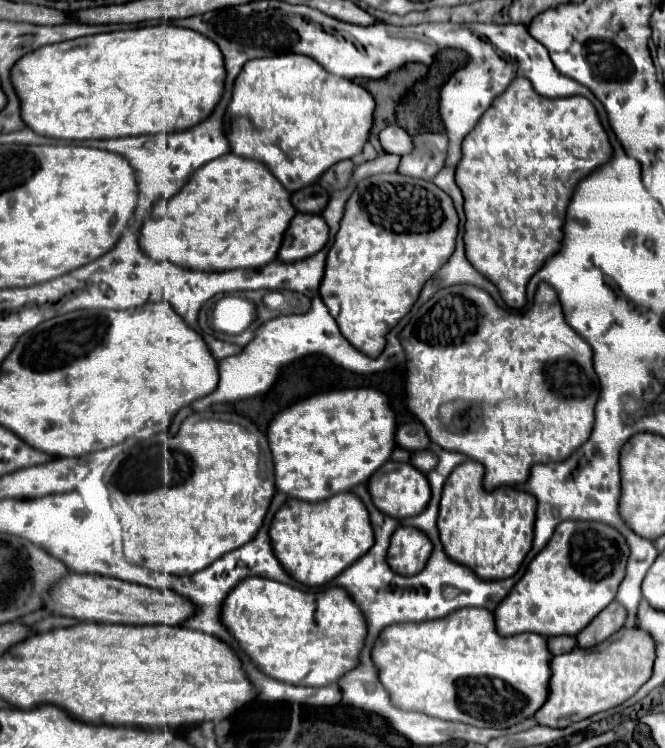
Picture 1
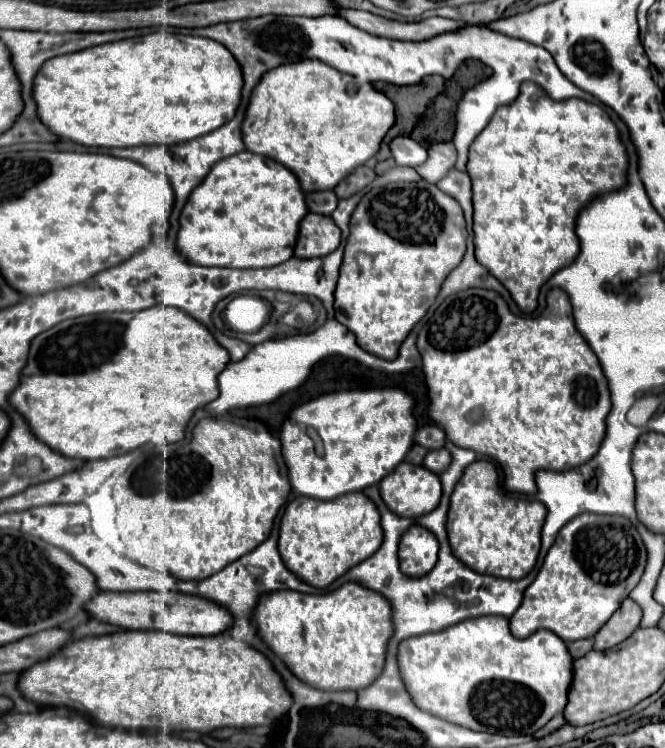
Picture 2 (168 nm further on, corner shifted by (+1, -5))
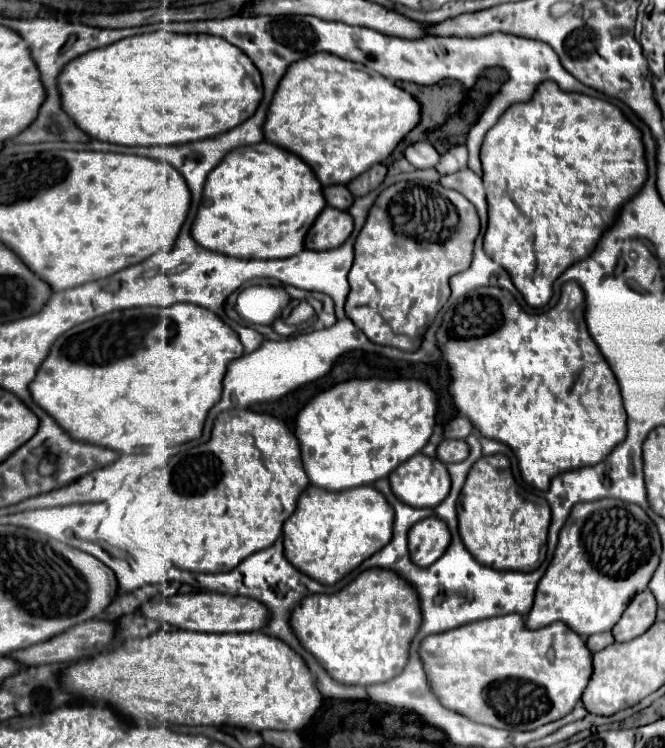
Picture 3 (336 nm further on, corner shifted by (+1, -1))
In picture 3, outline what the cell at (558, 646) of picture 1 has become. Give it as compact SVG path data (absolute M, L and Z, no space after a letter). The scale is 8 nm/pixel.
M596 633L596 635L590 635L590 637L586 639L586 647L588 647L592 653L608 647L610 643L614 643L612 633Z

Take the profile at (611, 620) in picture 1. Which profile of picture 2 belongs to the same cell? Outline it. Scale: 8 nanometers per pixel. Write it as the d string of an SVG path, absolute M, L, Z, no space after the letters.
M624 599L620 609L608 619L608 623L596 633L594 649L610 649L628 639L642 621L642 609L632 599Z

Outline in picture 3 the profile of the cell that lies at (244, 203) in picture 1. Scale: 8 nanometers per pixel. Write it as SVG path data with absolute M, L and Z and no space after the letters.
M260 141L256 145L232 149L218 167L210 171L204 183L202 203L192 223L192 237L200 247L236 259L286 259L304 249L304 235L324 207L322 185L312 169L294 153Z

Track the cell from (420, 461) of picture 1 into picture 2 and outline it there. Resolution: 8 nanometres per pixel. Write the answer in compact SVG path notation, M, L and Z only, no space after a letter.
M434 449L434 451L428 451L428 455L424 459L424 465L440 475L450 465L450 457L452 457L450 451L446 451L446 449Z

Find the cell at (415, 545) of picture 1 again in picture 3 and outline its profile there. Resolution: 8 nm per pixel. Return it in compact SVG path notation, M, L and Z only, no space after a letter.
M426 517L408 531L408 553L418 567L430 567L446 551L448 543L448 527L438 517Z

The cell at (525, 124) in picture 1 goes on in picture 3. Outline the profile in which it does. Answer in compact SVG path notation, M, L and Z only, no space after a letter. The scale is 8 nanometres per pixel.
M542 81L532 99L510 105L486 133L482 149L482 179L488 201L486 255L510 273L514 287L530 307L542 307L552 297L552 283L576 261L590 255L602 231L618 209L634 197L646 181L646 161L640 131L622 111L602 99L562 91L554 81Z

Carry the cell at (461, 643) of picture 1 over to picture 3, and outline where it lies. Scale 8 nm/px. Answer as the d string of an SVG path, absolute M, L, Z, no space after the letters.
M522 615L490 617L422 639L418 655L438 701L484 725L532 731L568 715L592 675L584 639L564 623L528 631Z

